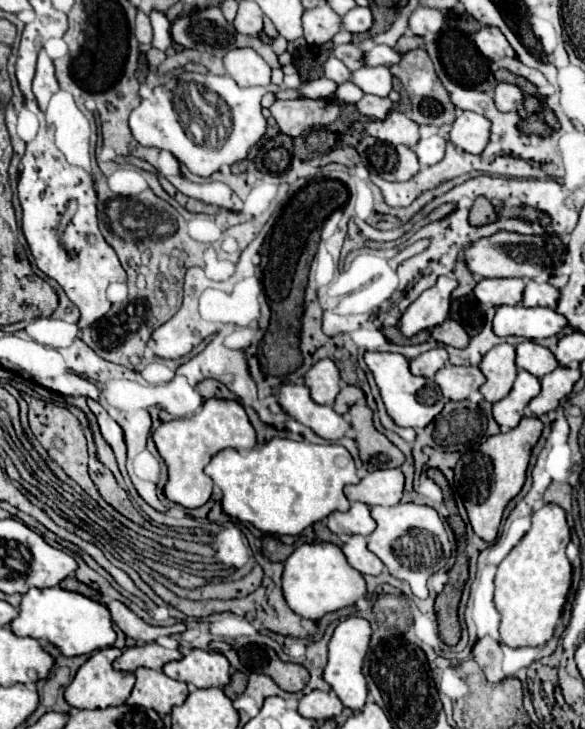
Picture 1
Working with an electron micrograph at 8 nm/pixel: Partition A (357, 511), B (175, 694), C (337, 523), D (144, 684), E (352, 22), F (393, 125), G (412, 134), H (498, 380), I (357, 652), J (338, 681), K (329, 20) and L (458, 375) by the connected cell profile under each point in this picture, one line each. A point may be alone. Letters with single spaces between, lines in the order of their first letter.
A C
B D
E
F G
H
I J
K
L

